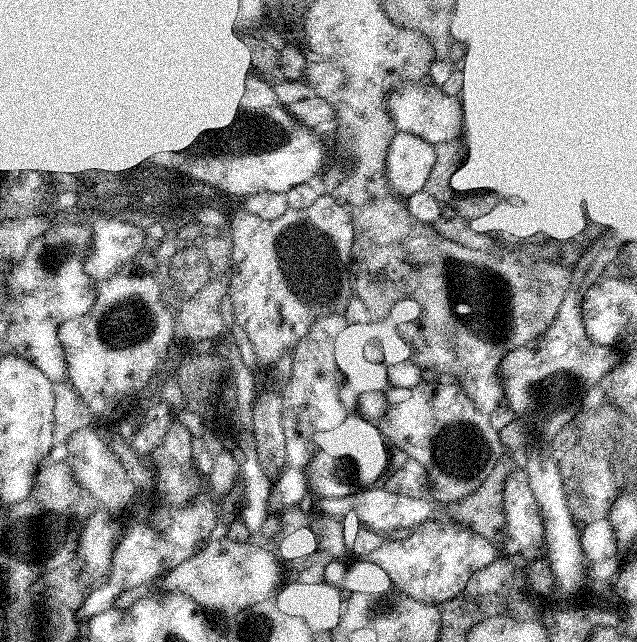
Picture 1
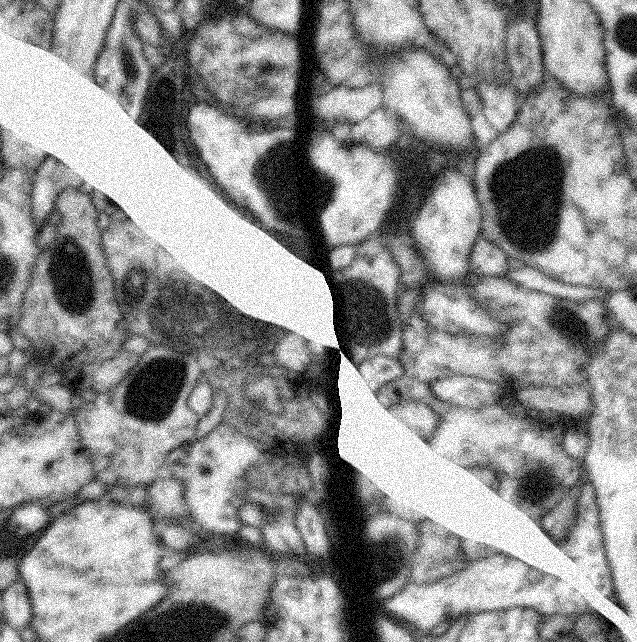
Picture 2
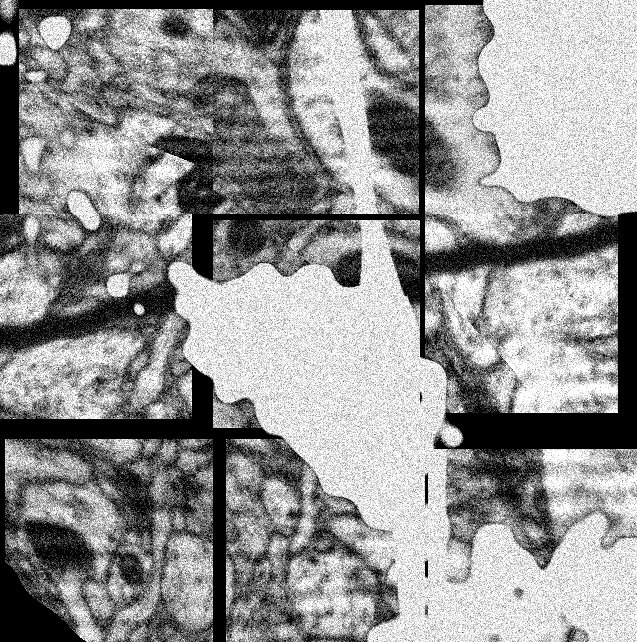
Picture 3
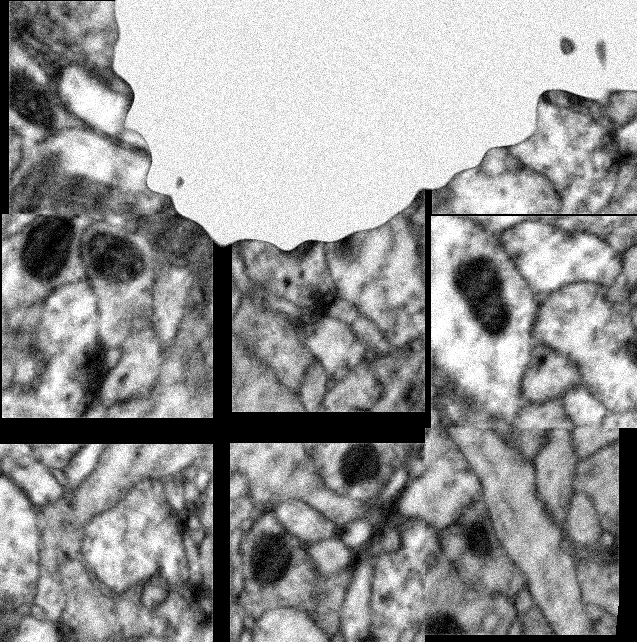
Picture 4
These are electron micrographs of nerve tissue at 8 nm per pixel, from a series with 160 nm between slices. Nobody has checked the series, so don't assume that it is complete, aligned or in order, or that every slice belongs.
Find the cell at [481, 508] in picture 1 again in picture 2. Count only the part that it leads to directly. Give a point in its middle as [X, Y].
[562, 519]

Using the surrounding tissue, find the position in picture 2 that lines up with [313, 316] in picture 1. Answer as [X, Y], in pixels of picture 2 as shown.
[364, 350]

